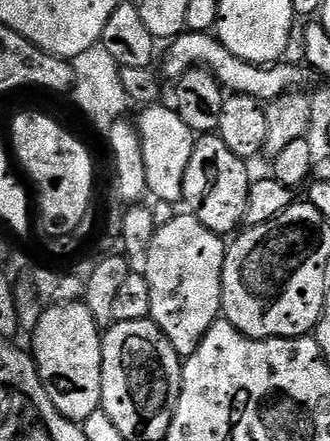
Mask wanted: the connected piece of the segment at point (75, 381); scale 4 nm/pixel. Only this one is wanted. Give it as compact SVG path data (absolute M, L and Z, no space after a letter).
M80 300L50 304L31 333L31 356L43 387L68 421L83 422L91 411L101 408L102 336L93 312Z

